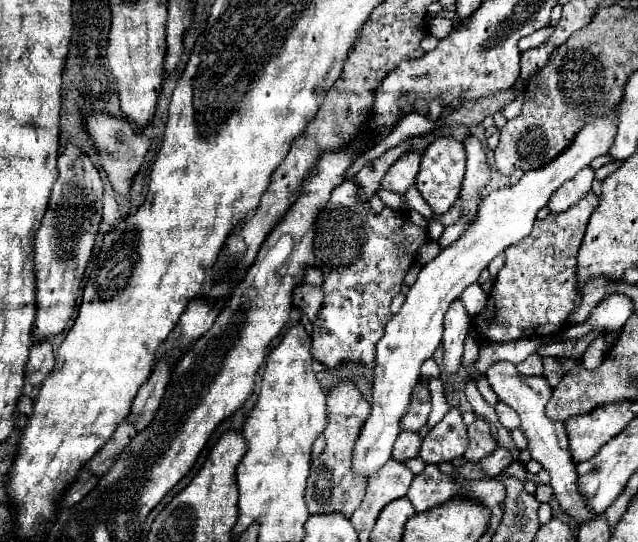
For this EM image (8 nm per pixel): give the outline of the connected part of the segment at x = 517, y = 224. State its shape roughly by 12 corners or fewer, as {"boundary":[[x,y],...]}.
{"boundary":[[620,106],[546,166],[490,192],[474,224],[422,266],[376,344],[372,410],[352,454],[392,458],[450,302],[538,210],[608,154]]}

